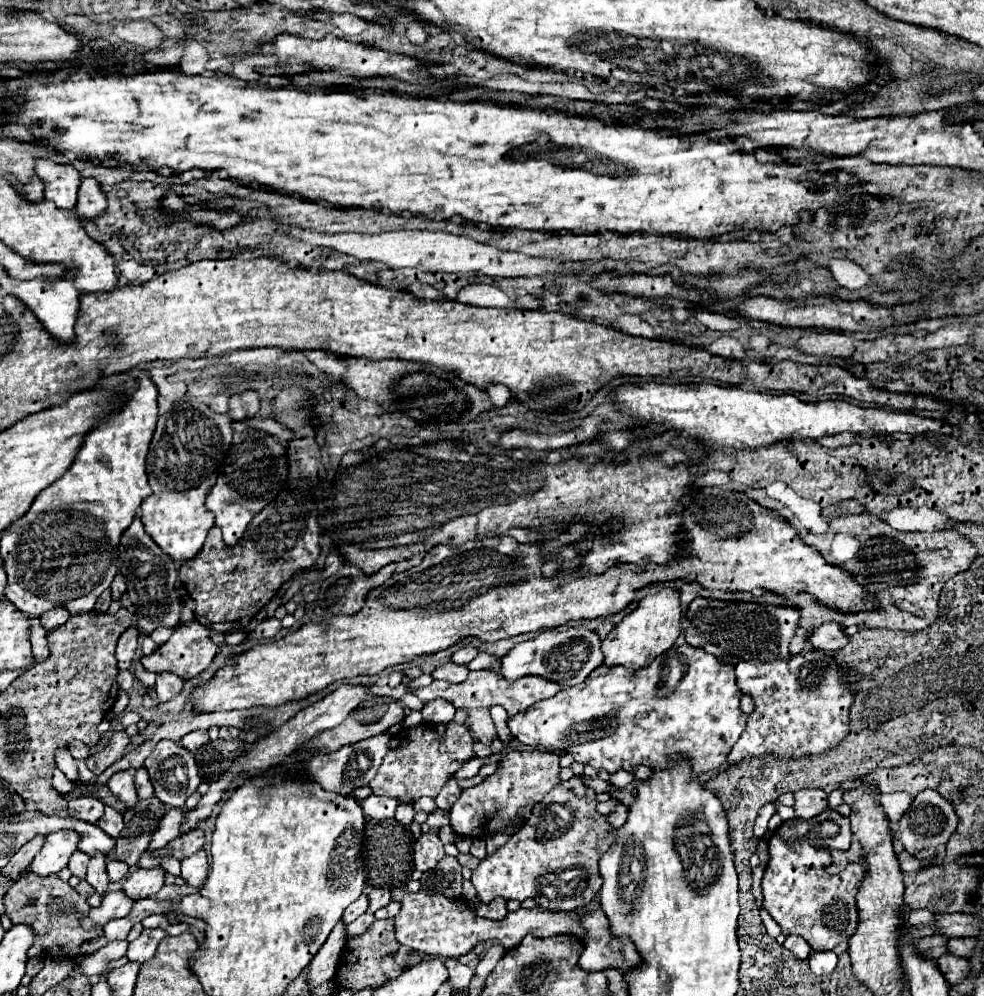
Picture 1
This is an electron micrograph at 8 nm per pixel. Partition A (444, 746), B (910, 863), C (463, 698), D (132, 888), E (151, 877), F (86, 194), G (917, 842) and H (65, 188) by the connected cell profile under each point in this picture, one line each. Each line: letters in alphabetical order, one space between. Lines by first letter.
A
B
C
D E
F
G
H

